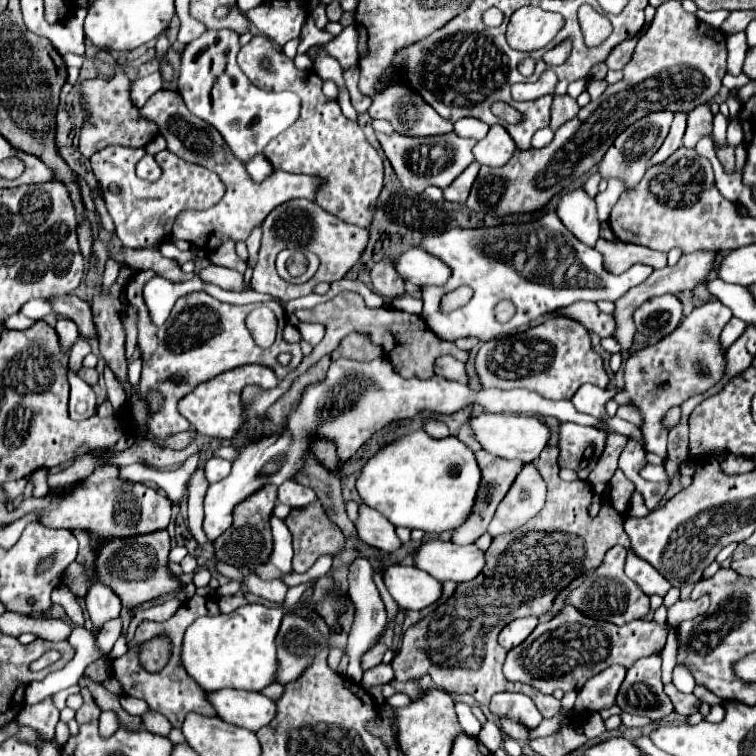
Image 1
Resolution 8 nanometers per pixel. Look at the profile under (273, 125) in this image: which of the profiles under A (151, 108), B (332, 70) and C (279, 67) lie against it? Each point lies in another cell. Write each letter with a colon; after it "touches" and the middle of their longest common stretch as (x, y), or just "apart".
A: touches (213, 128)
B: apart
C: touches (293, 123)

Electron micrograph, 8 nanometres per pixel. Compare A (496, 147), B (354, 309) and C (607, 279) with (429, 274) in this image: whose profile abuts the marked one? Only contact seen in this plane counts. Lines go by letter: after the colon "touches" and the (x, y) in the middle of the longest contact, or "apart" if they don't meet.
A: apart
B: apart
C: touches (440, 261)

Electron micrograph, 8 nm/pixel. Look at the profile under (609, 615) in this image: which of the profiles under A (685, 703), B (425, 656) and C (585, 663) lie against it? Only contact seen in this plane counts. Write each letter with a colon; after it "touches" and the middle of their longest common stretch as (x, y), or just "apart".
A: apart
B: touches (591, 571)
C: touches (603, 620)

